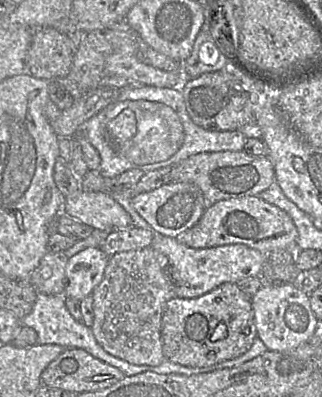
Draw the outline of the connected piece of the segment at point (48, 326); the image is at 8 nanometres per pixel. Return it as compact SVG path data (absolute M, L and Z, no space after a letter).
M37 293L36 300L32 311L26 315L22 320L21 324L23 326L30 327L34 329L38 335L37 344L56 344L61 345L65 348L80 348L87 351L89 354L95 358L119 369L124 373L125 376L133 376L147 371L154 372L157 374L182 374L182 375L196 375L205 374L213 371L220 370L220 363L209 367L202 368L191 368L173 363L168 360L164 360L158 366L148 366L148 365L133 365L122 359L114 357L113 355L107 353L97 342L92 332L92 329L86 326L83 321L76 321L72 315L69 313L65 306L63 295L46 295L43 293Z

